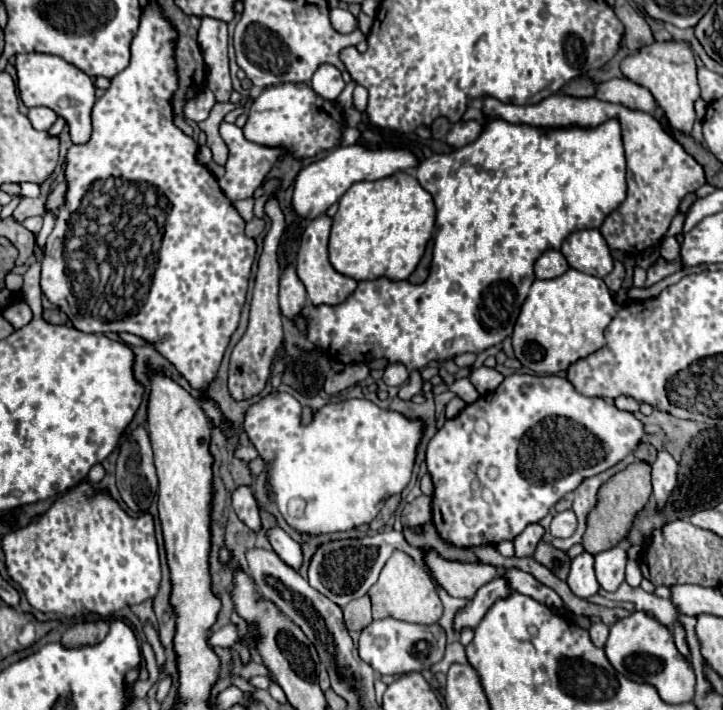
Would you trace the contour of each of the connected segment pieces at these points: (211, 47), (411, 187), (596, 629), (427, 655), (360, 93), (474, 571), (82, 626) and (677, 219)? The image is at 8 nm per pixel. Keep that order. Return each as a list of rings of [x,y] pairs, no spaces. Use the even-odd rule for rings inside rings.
[[[205,17],[199,27],[197,42],[203,53],[204,63],[209,67],[209,89],[219,103],[227,103],[231,95],[228,26],[217,19]]]
[[[399,171],[397,175],[391,175],[391,177],[385,177],[385,179],[379,179],[379,181],[361,181],[361,183],[355,183],[341,199],[339,199],[339,209],[333,217],[333,227],[331,227],[331,237],[329,237],[329,261],[331,265],[335,267],[335,271],[339,271],[341,275],[347,275],[355,281],[375,281],[375,279],[389,279],[389,281],[405,281],[417,267],[419,259],[423,257],[425,253],[425,247],[429,243],[429,239],[433,237],[433,231],[435,231],[435,205],[433,205],[433,197],[429,195],[429,191],[425,191],[417,179],[411,175],[411,173],[403,173]]]
[[[595,623],[589,629],[589,637],[591,637],[595,647],[603,647],[607,641],[607,635],[609,635],[609,627],[605,623]]]
[[[379,619],[361,631],[359,657],[381,675],[403,675],[429,669],[445,653],[445,631],[439,625],[411,625],[399,619]]]
[[[357,85],[353,92],[353,105],[356,109],[364,112],[368,103],[368,91],[365,87]]]
[[[425,549],[425,565],[431,577],[451,597],[471,599],[479,587],[497,577],[497,569],[485,563],[461,563],[441,557],[435,549]]]
[[[107,621],[75,623],[75,625],[71,625],[71,627],[63,633],[61,645],[63,645],[65,649],[95,645],[95,643],[99,643],[99,641],[105,639],[107,631],[109,631],[109,623],[107,623]]]
[[[687,212],[678,213],[672,220],[670,227],[667,231],[667,233],[664,235],[663,239],[670,237],[670,236],[676,236],[678,234],[682,234],[683,232],[683,223],[685,220],[685,215]]]

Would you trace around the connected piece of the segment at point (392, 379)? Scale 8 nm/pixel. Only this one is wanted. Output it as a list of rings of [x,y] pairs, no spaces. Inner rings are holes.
[[[395,363],[395,365],[389,365],[389,367],[385,369],[383,381],[385,381],[387,385],[401,387],[401,385],[407,381],[407,377],[409,377],[409,371],[405,369],[405,365],[401,365],[401,363]]]

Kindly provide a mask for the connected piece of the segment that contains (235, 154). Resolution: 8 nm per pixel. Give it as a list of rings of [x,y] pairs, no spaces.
[[[221,123],[219,127],[221,131],[221,137],[223,141],[227,143],[229,147],[229,161],[225,163],[225,175],[219,179],[219,185],[223,189],[223,193],[237,201],[237,199],[247,199],[247,197],[253,197],[255,189],[263,183],[265,175],[269,173],[269,169],[273,167],[273,163],[277,161],[277,157],[281,155],[281,149],[271,149],[271,147],[261,147],[261,145],[255,145],[251,141],[247,141],[243,137],[243,131],[237,127],[237,125],[231,125],[231,123]]]

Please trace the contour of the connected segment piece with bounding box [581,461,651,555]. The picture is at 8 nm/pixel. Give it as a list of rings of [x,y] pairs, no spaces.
[[[635,461],[625,471],[617,473],[607,483],[603,483],[603,487],[599,489],[599,501],[587,517],[587,531],[581,543],[583,549],[591,555],[597,555],[611,547],[623,545],[625,539],[629,537],[637,513],[647,505],[649,497],[651,497],[651,467],[643,461]]]

